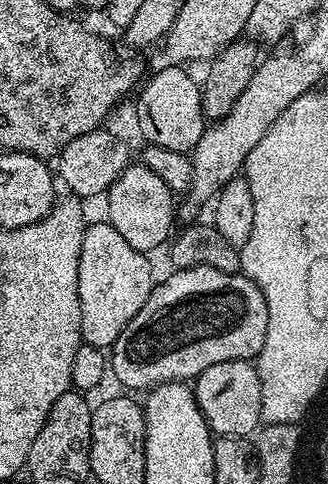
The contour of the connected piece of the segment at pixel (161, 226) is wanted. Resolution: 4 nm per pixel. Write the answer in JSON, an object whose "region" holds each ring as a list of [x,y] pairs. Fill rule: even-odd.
{"region":[[[143,164],[128,166],[109,185],[108,198],[107,221],[117,229],[119,236],[123,236],[123,240],[127,240],[127,244],[131,244],[131,248],[150,252],[149,250],[159,249],[161,245],[164,247],[170,241],[174,233],[173,201],[175,201],[175,195],[167,188],[167,184],[163,184],[163,180],[159,180],[159,176],[155,176],[155,172],[151,172],[151,168]]]}

